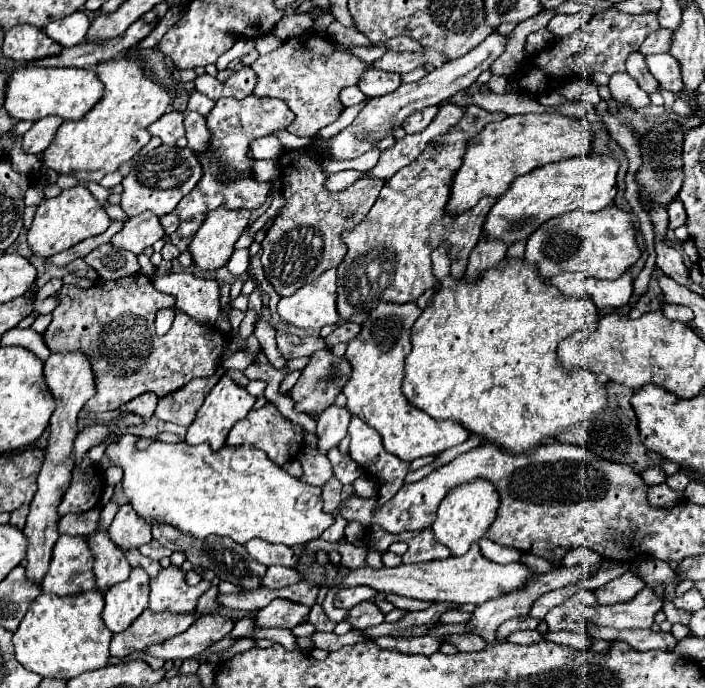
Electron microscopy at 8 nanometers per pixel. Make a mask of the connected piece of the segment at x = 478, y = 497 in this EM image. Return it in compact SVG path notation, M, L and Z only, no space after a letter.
M473 480L473 482L467 482L459 488L451 490L443 498L443 502L439 504L437 520L431 526L433 534L435 534L435 540L439 544L447 546L453 556L467 554L471 542L477 542L481 538L485 538L487 530L491 528L491 524L495 520L497 506L499 506L499 494L497 494L495 486L487 480Z

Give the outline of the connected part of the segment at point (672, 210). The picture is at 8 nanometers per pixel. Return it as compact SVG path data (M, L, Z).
M675 198L675 200L667 206L667 212L669 212L669 228L671 228L671 230L675 230L677 226L685 224L687 214L685 214L685 210L683 210L683 202L681 202L679 198Z

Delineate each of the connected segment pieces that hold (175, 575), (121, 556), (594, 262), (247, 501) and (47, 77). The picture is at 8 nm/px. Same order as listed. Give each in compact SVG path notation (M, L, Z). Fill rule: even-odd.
M171 564L149 582L149 608L155 612L169 610L175 614L189 614L195 610L199 596L207 592L209 586L211 584L207 580L189 586L185 572Z
M109 502L107 506L103 506L95 534L87 536L89 546L95 554L93 572L97 578L97 588L101 592L105 592L109 586L125 580L127 574L131 572L131 566L125 558L125 552L119 550L119 546L115 546L111 542L111 538L107 538L107 528L111 526L111 520L113 520L117 508L119 506L115 502Z
M615 204L599 210L585 212L573 210L543 224L525 246L525 262L537 266L539 276L551 278L563 272L581 272L599 280L615 280L625 274L641 256L635 244L635 226L631 216Z
M123 434L117 442L109 444L105 454L109 456L111 466L123 470L123 492L129 504L139 512L145 522L167 522L177 530L195 534L195 538L207 538L211 534L229 536L239 544L247 544L253 538L267 540L271 544L299 546L321 536L325 528L333 524L333 516L323 512L321 488L309 486L299 478L289 476L277 464L273 464L267 454L255 446L223 446L223 450L213 452L205 442L191 446L187 442L167 444L153 440L147 450L139 448L141 436Z
M21 68L15 70L7 82L5 110L15 120L37 122L45 116L59 116L63 120L81 120L103 96L103 82L91 68Z

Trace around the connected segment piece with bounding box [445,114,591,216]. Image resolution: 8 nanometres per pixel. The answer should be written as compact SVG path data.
M523 114L507 116L501 122L491 122L475 138L471 138L471 142L467 142L463 164L453 174L451 194L445 210L451 216L463 214L485 196L499 198L517 176L527 174L549 162L589 154L589 150L591 128L587 120L561 114Z

